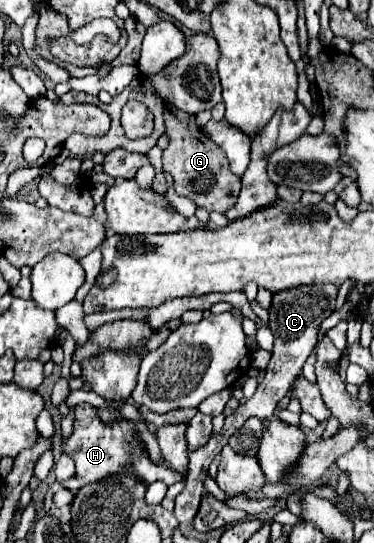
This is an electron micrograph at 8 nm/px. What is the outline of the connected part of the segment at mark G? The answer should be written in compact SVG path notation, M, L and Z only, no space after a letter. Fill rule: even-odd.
M167 103L163 117L165 135L169 137L169 145L163 149L163 169L171 175L175 193L191 199L197 207L205 207L207 211L225 213L225 209L231 209L237 201L241 179L231 173L223 149L209 141L209 137L197 127L193 115L179 111L175 105Z

